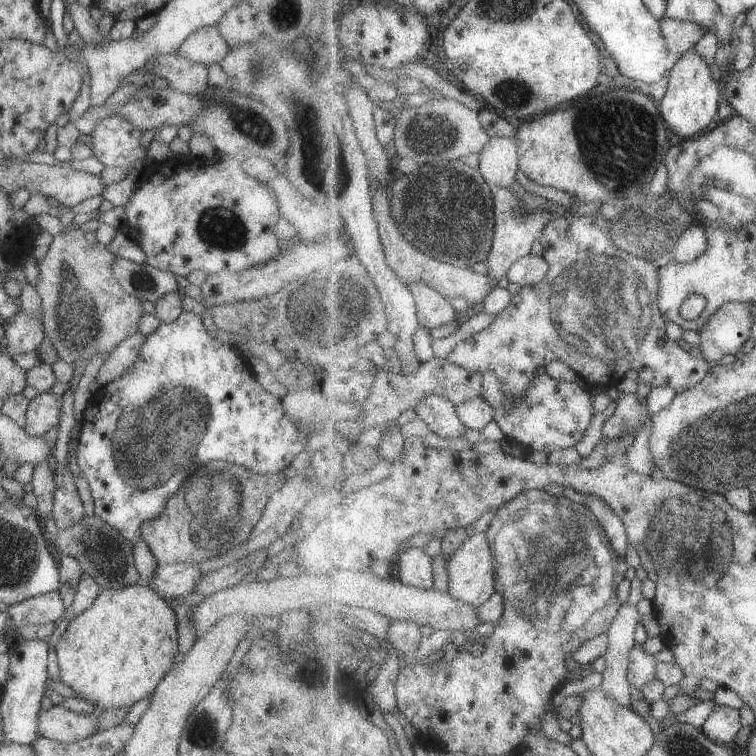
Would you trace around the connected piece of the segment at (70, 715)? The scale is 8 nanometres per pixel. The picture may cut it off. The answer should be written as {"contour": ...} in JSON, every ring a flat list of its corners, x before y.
{"contour":[[54,705,39,714,39,736,61,743,75,743,97,733,98,717,98,713,77,713]]}

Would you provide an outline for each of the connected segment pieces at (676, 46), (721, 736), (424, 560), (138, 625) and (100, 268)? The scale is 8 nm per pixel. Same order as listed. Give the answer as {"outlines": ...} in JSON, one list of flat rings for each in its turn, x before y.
{"outlines":[[[664,18,663,33,667,44,677,56,683,56,694,49,694,46,706,36,707,28,699,22,681,21,678,19]],[[718,705,703,728,716,742,734,746,740,730,744,728,742,712,725,705]],[[412,547,400,555,396,563,402,582,421,589,434,589,434,559,425,547]],[[143,581,121,589,101,589,92,606,69,622,55,647,61,670,60,681,74,689,84,700,94,704,97,712,108,708,130,707,153,694,164,675,172,670,174,656,179,651,178,625,173,604]],[[69,227,64,233,53,238,49,250,43,259,38,260,39,276,33,284,42,301,43,325,46,336,57,351,59,360,73,365,76,360,90,362,94,354,111,353,125,338,139,331,139,320,145,313,142,301,128,294,116,280,111,264,116,256,103,244,91,243,84,237,80,227]]]}

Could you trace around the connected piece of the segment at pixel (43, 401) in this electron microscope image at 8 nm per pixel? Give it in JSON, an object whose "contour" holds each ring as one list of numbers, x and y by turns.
{"contour":[[50,392,40,393,29,401,24,431,32,437,43,437,53,426,58,426,61,397]]}

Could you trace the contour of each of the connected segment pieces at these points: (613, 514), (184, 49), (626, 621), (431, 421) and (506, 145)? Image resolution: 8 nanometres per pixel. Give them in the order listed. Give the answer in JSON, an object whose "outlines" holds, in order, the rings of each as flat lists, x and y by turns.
{"outlines":[[[588,495,588,504,606,527,612,546,626,558,631,540,625,520,612,508,612,505,596,495]],[[210,25,195,30,180,45,177,54,208,67,212,62,220,63,229,53,229,49,219,26]],[[624,603,618,618,612,623,608,632,611,645,605,656,607,669,602,688,608,693,608,696,626,706,632,704,634,686,629,679,631,652,637,645,636,628,640,626,642,616,636,605]],[[440,395,424,397,416,408,418,417,426,421,431,430,445,437,464,436,467,426,460,418,457,404]],[[492,137,480,154,480,170,493,187,518,183,521,170,519,137]]]}

